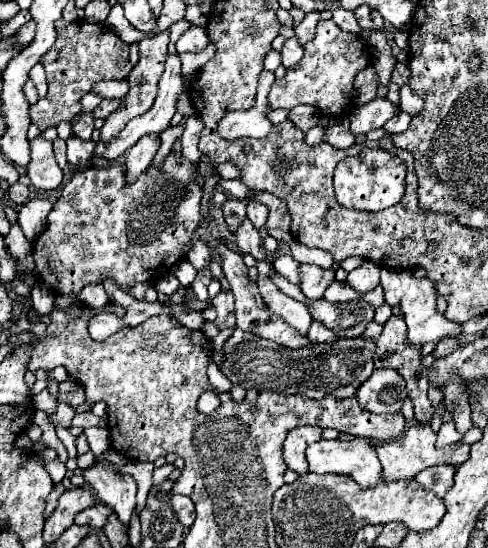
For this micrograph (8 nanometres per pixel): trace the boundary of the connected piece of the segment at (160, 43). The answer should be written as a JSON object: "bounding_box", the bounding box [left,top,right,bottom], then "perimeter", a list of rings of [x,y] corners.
{"bounding_box":[100,32,168,144],"perimeter":[[[162,32],[162,34],[154,36],[154,38],[146,38],[146,40],[139,42],[138,64],[136,64],[136,66],[132,68],[132,72],[124,78],[124,80],[128,80],[130,90],[128,90],[128,94],[122,98],[124,102],[104,120],[104,126],[102,126],[102,130],[100,130],[100,140],[102,140],[104,144],[108,144],[114,136],[118,136],[118,134],[124,130],[124,126],[126,126],[128,120],[132,120],[132,118],[136,118],[136,116],[142,116],[144,112],[148,112],[148,110],[152,108],[152,104],[154,104],[154,100],[156,100],[156,96],[158,96],[158,80],[160,80],[160,76],[162,76],[162,72],[164,72],[164,58],[166,58],[166,54],[168,54],[166,46],[168,46],[168,34],[166,34],[166,32]]]}

